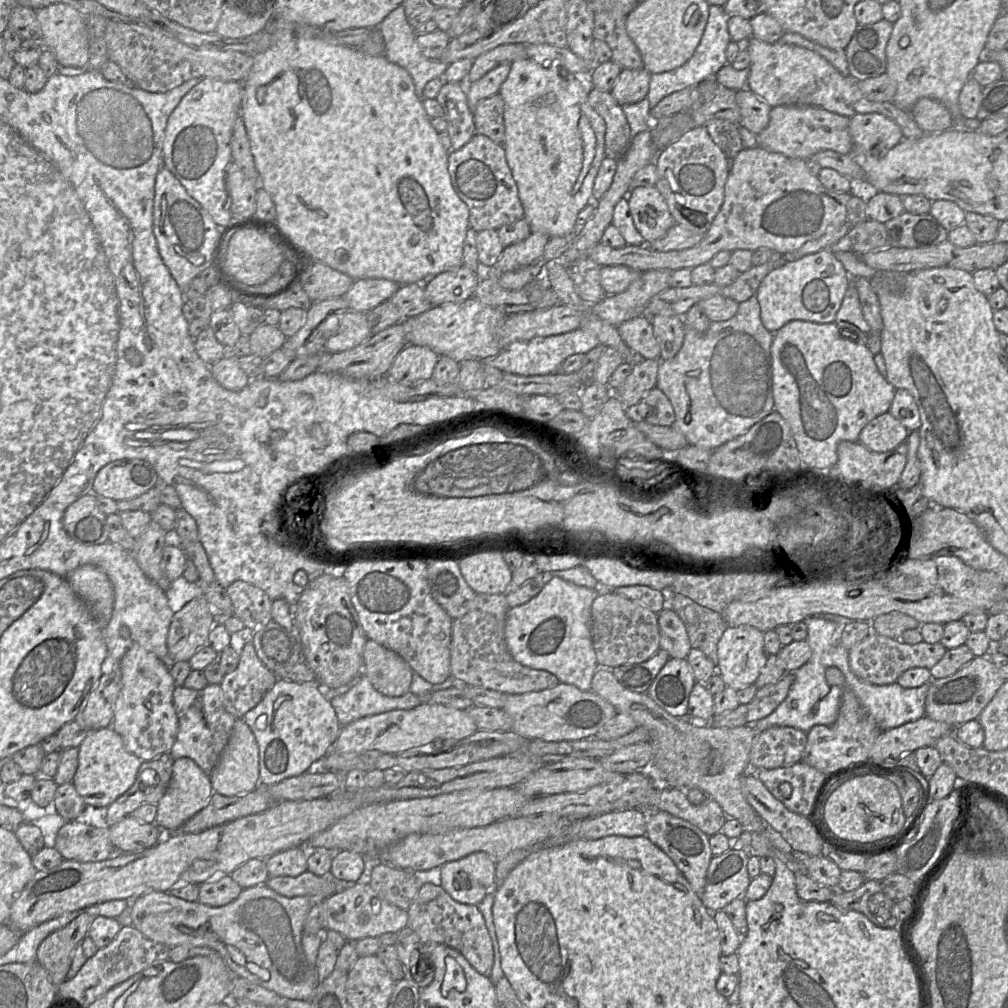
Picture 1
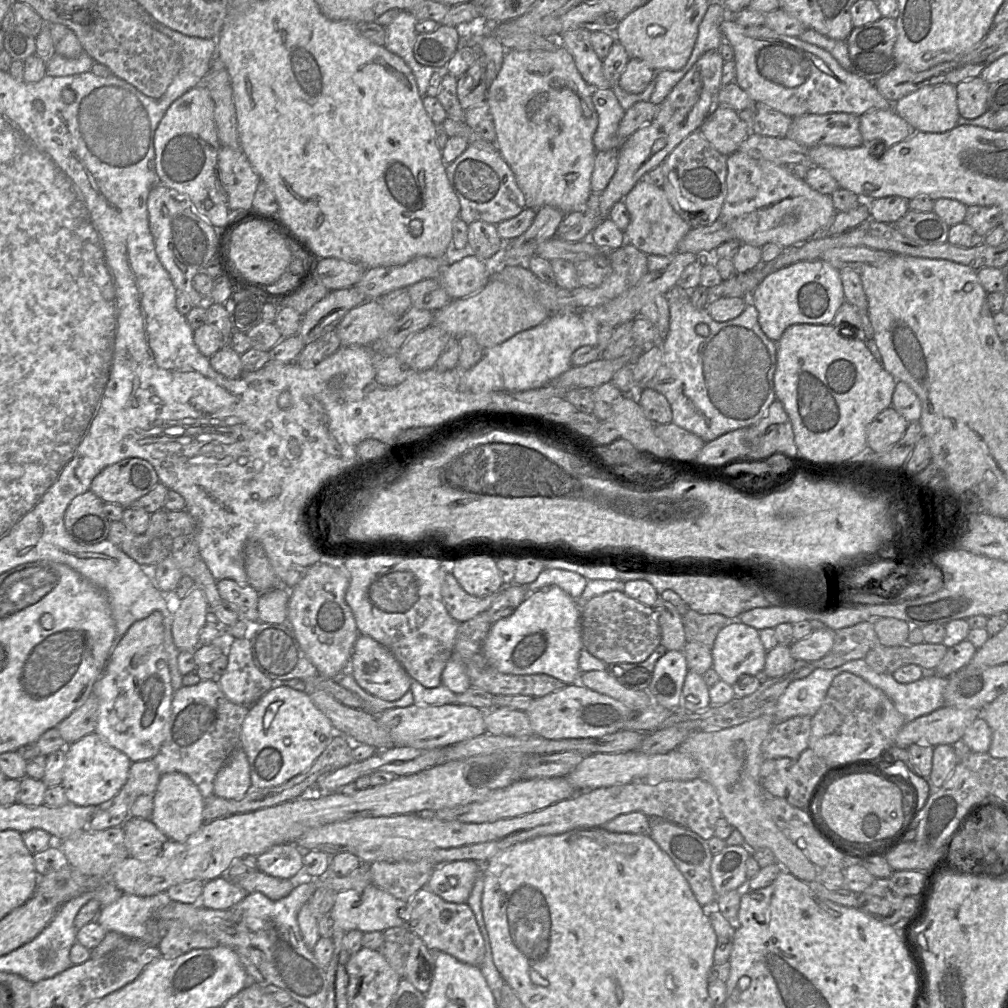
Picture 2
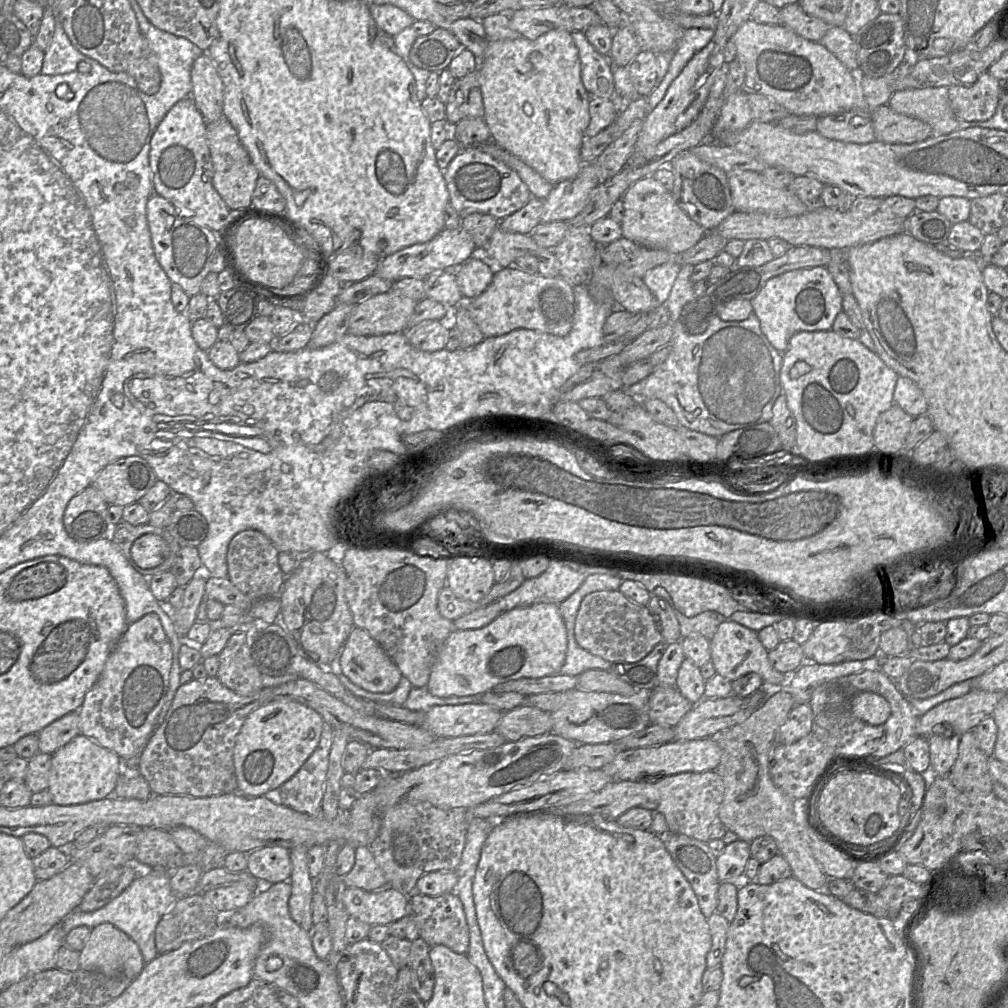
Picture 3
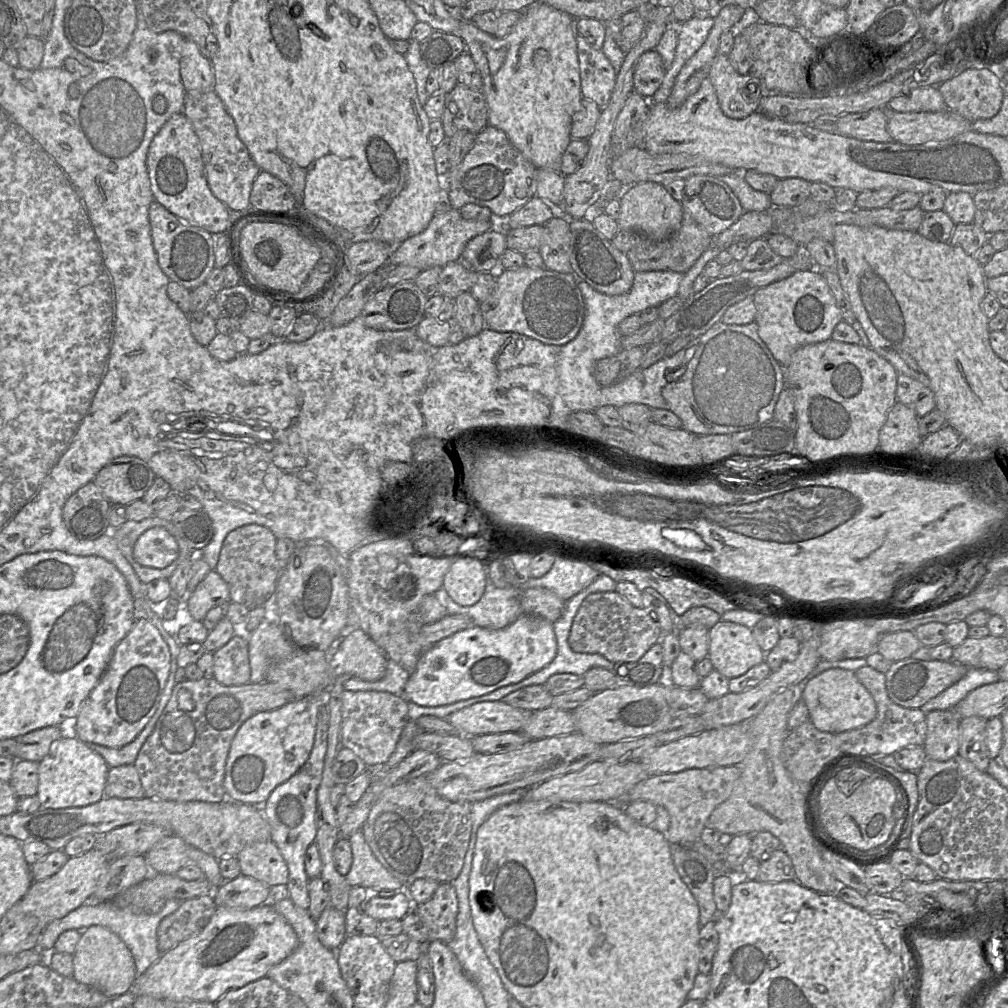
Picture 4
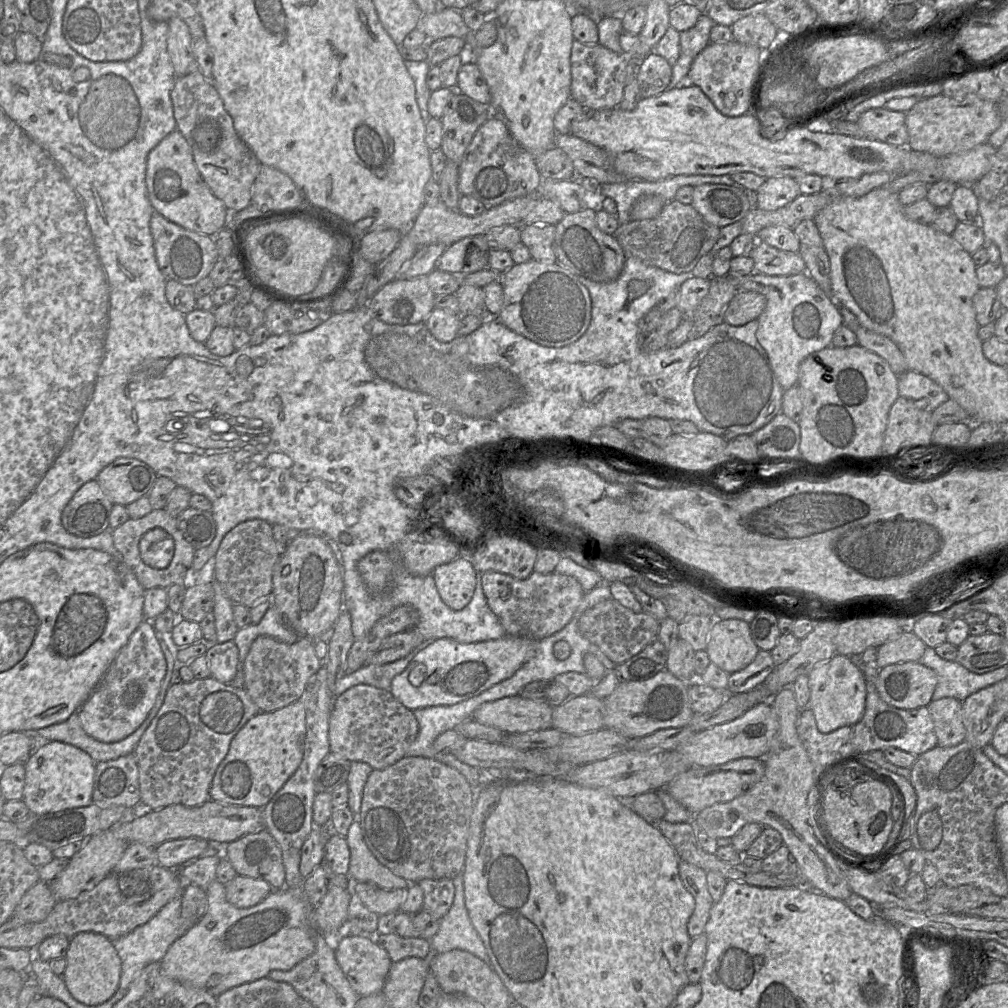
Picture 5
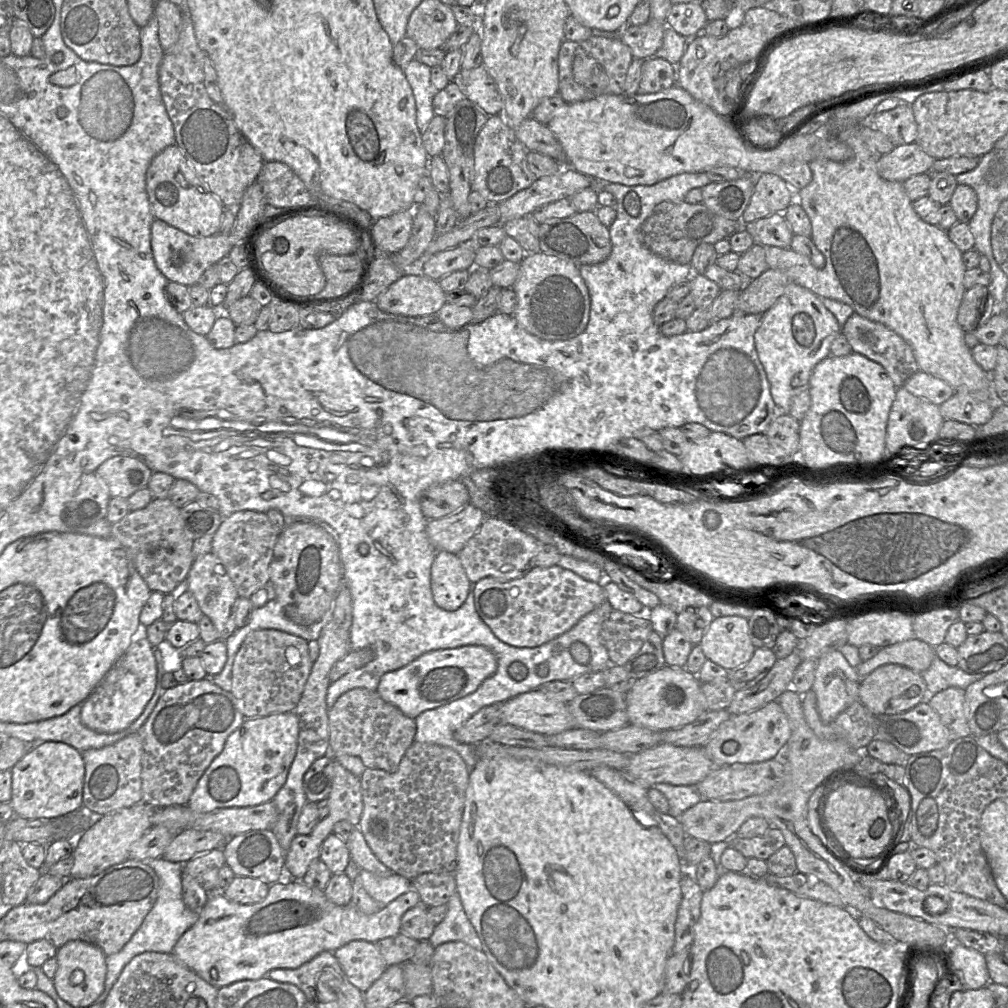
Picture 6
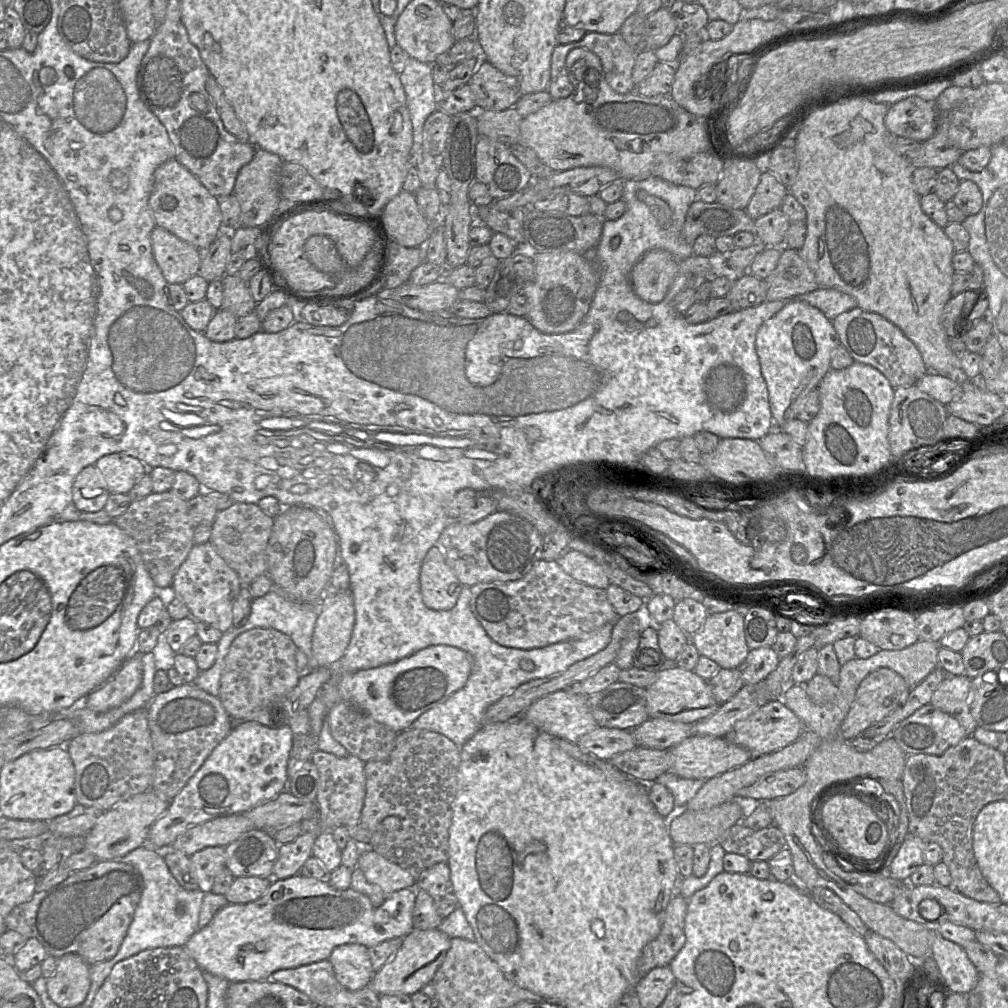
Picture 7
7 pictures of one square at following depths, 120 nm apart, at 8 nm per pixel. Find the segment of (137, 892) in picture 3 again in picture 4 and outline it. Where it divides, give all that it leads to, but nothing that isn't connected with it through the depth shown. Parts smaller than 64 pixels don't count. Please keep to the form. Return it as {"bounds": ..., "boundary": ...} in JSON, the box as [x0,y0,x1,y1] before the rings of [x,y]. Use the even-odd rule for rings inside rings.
{"bounds":[37,899,181,978],"boundary":[[[172,899],[166,902],[157,914],[136,914],[130,909],[119,908],[113,902],[94,903],[87,902],[79,908],[71,911],[66,916],[49,922],[41,933],[37,948],[43,953],[51,953],[59,935],[67,930],[82,931],[90,926],[102,926],[117,934],[131,951],[136,968],[136,978],[144,974],[149,967],[156,963],[162,953],[158,948],[157,929],[160,922],[168,915],[174,913],[181,902]]]}

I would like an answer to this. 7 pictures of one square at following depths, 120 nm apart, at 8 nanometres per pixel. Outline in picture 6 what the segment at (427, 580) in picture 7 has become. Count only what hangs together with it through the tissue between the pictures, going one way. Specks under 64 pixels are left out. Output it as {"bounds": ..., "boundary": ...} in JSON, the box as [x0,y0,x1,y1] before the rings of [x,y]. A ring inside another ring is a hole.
{"bounds":[431,551,471,611],"boundary":[[[437,551],[431,566],[431,590],[435,603],[446,611],[455,611],[465,602],[471,581],[457,554]]]}

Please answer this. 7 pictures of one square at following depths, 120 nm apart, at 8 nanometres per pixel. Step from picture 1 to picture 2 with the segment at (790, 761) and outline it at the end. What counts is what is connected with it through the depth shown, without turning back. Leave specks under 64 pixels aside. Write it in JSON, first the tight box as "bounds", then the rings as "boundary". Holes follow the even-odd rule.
{"bounds":[763,716,811,760],"boundary":[[[796,716],[776,723],[763,743],[764,760],[798,757],[809,748],[811,731],[810,716]]]}

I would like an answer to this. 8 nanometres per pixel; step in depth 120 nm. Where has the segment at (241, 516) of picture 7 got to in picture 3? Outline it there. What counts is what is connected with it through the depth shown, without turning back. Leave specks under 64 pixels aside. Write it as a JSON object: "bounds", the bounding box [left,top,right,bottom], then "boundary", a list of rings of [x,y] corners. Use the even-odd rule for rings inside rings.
{"bounds":[227,529,286,601],"boundary":[[[247,529],[237,533],[229,543],[227,550],[228,579],[251,601],[267,597],[277,597],[286,576],[278,564],[279,551],[260,531]]]}

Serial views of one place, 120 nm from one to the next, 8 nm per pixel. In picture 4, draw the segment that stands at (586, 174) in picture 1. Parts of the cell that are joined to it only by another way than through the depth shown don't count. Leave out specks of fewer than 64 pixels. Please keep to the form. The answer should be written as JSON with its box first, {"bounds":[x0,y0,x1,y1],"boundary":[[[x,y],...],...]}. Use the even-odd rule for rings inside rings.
{"bounds":[458,2,582,172],"boundary":[[[544,2],[530,5],[504,38],[496,38],[477,28],[472,21],[461,21],[458,35],[466,45],[483,81],[488,125],[503,131],[512,145],[536,168],[559,172],[569,142],[572,117],[582,100],[577,55],[575,19]]]}

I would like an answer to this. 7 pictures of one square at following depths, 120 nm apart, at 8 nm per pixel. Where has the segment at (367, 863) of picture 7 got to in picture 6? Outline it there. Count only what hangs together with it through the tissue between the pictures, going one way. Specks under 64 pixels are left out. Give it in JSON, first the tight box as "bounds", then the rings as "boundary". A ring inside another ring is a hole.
{"bounds":[359,870,412,906],"boundary":[[[361,870],[359,878],[367,893],[383,906],[412,889],[412,881],[396,873],[382,877]]]}

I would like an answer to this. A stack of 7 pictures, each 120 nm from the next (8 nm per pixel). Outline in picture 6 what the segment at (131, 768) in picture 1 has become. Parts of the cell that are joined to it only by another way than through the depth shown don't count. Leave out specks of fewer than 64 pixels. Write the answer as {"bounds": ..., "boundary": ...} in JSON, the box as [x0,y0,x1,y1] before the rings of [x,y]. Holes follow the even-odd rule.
{"bounds":[10,742,85,819],"boundary":[[[43,742],[29,751],[11,769],[10,805],[14,817],[53,819],[83,806],[85,763],[82,752],[62,742]]]}

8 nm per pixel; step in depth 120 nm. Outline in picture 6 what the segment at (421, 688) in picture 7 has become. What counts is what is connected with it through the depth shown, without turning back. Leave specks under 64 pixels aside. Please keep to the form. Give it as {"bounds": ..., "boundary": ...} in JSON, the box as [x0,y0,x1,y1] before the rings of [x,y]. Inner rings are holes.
{"bounds":[377,645,497,719],"boundary":[[[466,645],[426,652],[403,668],[385,673],[377,693],[406,716],[415,719],[426,710],[438,708],[474,692],[497,670],[497,657],[488,648]]]}

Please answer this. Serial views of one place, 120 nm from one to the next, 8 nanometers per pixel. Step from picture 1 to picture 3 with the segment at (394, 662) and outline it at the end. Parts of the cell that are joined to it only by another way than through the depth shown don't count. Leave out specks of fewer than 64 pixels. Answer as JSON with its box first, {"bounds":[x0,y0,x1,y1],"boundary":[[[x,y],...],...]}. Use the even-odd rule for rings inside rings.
{"bounds":[339,627,402,693],"boundary":[[[353,627],[341,650],[339,671],[354,684],[370,692],[389,693],[399,684],[402,673],[384,649],[359,627]]]}

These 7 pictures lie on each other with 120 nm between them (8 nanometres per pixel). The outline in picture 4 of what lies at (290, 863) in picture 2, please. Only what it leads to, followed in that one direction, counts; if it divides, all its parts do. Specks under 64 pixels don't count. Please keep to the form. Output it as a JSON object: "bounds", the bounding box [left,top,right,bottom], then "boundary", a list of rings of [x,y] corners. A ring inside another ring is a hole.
{"bounds":[236,840,288,887],"boundary":[[[272,840],[245,847],[236,858],[242,875],[262,881],[269,887],[287,885],[288,866]]]}

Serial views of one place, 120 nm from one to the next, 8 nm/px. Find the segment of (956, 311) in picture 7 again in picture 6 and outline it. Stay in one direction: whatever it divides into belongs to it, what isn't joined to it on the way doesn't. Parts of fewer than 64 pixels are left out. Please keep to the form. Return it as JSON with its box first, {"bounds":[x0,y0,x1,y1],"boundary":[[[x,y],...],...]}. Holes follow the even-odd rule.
{"bounds":[957,285,994,333],"boundary":[[[976,285],[965,291],[957,322],[965,333],[981,328],[994,315],[994,298],[985,286]]]}

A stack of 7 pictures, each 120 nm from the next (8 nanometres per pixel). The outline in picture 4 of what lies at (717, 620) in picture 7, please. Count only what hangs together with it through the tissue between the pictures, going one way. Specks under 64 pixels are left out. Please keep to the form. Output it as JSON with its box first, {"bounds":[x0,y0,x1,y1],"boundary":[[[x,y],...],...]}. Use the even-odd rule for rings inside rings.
{"bounds":[709,620,765,678],"boundary":[[[720,620],[709,630],[709,651],[713,668],[735,678],[765,661],[765,652],[756,642],[752,629]]]}

